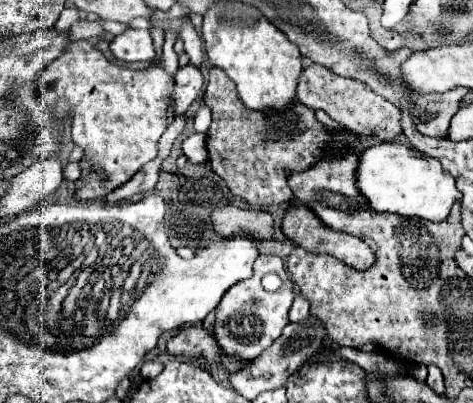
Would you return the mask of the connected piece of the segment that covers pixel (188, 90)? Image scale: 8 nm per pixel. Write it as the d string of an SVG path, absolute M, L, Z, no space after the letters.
M187 64L177 70L175 74L175 92L173 92L173 108L175 114L185 114L189 104L201 96L201 86L203 86L203 76L201 72L193 66Z

